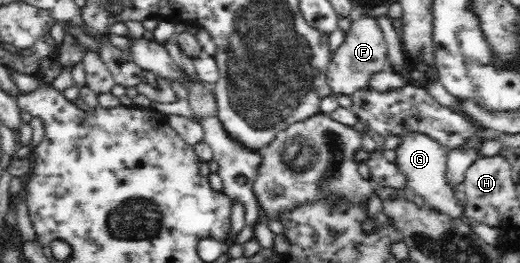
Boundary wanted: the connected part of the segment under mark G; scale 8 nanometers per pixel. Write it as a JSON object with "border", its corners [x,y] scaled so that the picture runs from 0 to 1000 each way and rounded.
{"border":[[[785,510],[762,563],[762,608],[756,620],[765,627],[765,650],[779,669],[783,703],[777,722],[787,726],[788,741],[813,757],[815,779],[835,791],[842,810],[863,817],[867,833],[890,833],[896,783],[879,757],[877,703],[869,703],[863,684],[858,563],[821,513]]]}

